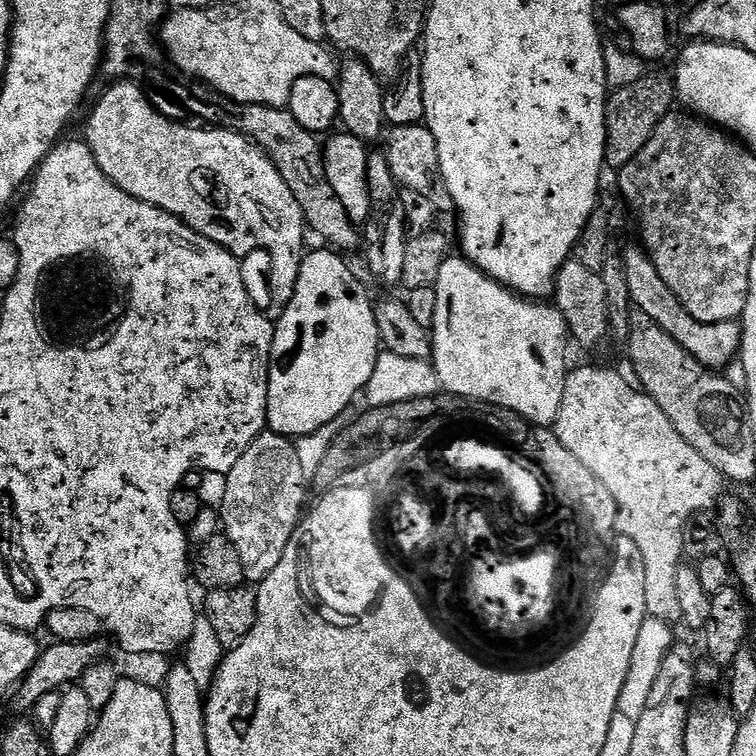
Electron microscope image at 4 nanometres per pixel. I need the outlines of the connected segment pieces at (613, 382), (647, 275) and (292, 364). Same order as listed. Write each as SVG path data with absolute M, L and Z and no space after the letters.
M573 367L564 380L562 406L556 415L554 431L556 437L614 494L614 502L620 513L616 519L619 535L632 540L640 555L639 567L646 570L646 610L649 617L676 622L682 609L678 607L678 570L685 559L683 550L683 528L691 516L698 511L715 509L725 481L720 472L678 434L678 430L662 414L658 402L651 400L647 392L635 383L627 384L616 372L608 368Z
M643 247L623 249L624 269L626 270L626 282L630 284L630 298L633 305L646 318L658 322L682 350L686 350L695 360L700 360L706 367L713 370L723 369L737 359L740 351L740 334L742 331L739 323L730 324L698 324L693 321L692 315L678 302L674 290L670 286L660 283L658 270L654 262L644 251Z
M324 250L328 252L312 252L309 251L305 255L300 273L298 274L298 282L294 286L294 298L290 298L288 309L282 313L279 320L275 321L274 342L272 343L272 353L270 354L270 366L268 367L268 423L267 427L273 432L277 432L280 436L289 438L299 438L314 434L322 426L326 426L330 422L334 422L334 418L338 418L338 414L342 414L342 410L353 407L356 395L363 393L367 389L370 382L370 374L374 374L374 362L379 358L382 345L380 335L378 334L378 322L376 321L376 310L374 307L373 297L368 297L368 292L364 289L364 284L358 277L352 273L352 268L347 264L345 257L336 250Z

